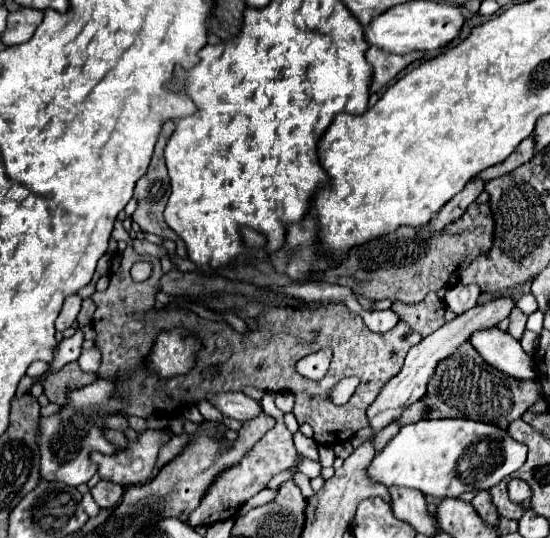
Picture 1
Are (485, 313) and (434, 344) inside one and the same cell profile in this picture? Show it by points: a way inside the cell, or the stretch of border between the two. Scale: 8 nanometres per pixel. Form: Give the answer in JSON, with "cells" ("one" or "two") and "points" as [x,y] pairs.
{"cells":"one","points":[[459,329]]}

